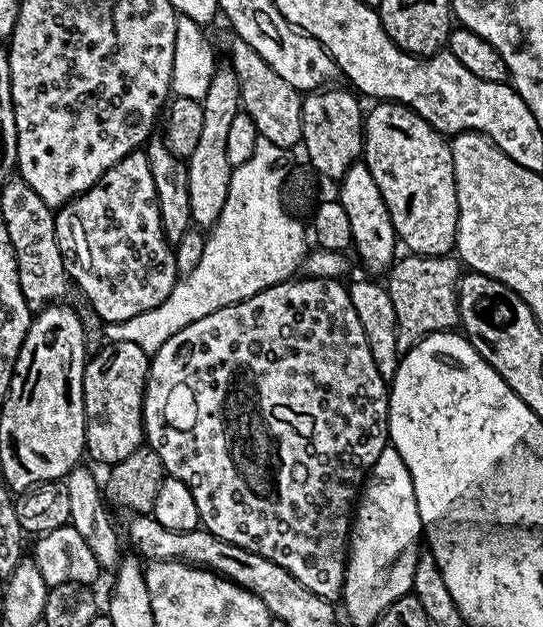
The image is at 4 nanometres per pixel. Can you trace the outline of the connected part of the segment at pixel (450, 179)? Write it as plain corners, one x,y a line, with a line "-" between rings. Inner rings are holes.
379,102
374,106
365,116
362,159
389,206
398,243
417,256
448,255
455,246
459,217
448,137
404,104

